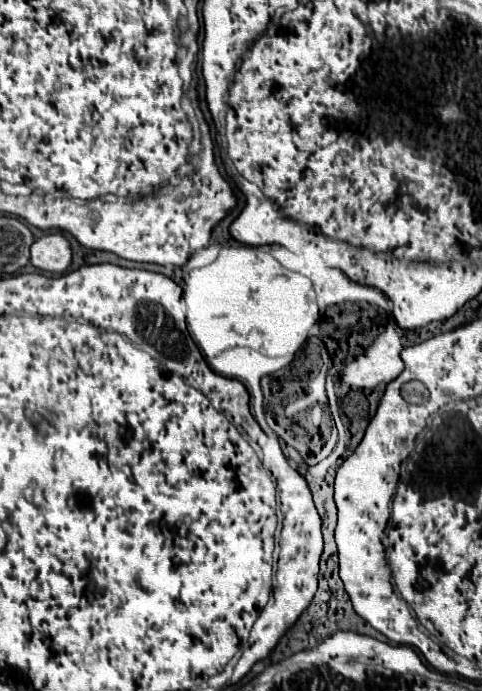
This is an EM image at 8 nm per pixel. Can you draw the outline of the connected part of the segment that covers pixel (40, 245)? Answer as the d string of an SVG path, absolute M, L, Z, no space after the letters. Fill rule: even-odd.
M45 235L31 245L29 263L47 273L63 273L71 263L69 241L61 235Z

